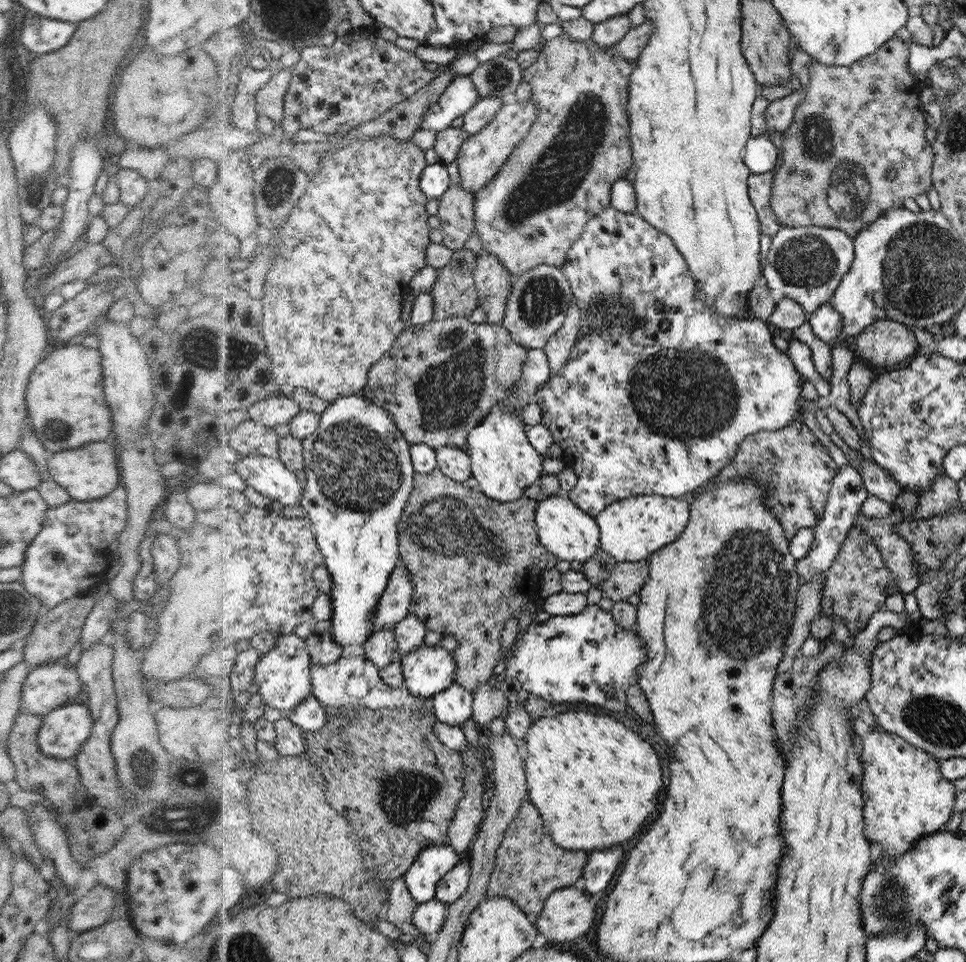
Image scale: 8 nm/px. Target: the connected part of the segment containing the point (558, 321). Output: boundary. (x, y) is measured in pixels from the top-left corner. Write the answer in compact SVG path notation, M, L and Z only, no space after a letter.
M536 266L519 278L512 279L502 325L518 345L528 350L542 349L548 345L549 339L562 329L566 317L569 316L569 302L574 300L572 287L561 267Z

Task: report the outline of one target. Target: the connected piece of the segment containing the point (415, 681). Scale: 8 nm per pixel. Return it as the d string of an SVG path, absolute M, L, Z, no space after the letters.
M422 646L401 658L406 688L419 697L433 698L458 680L458 659L442 647Z

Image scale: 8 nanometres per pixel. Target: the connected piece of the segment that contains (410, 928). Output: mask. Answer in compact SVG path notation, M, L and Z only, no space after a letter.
M402 877L390 884L392 886L390 908L385 917L397 926L402 933L412 934L412 936L421 935L422 932L418 930L414 922L414 914L420 903L411 894L406 878Z

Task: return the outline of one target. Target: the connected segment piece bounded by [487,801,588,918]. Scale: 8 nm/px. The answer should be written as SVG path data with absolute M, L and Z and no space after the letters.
M524 801L497 848L487 890L487 897L506 896L518 903L526 914L535 918L542 913L549 896L560 888L572 887L585 874L585 867L588 865L588 852L556 845L542 824L536 806L530 804L530 801Z

